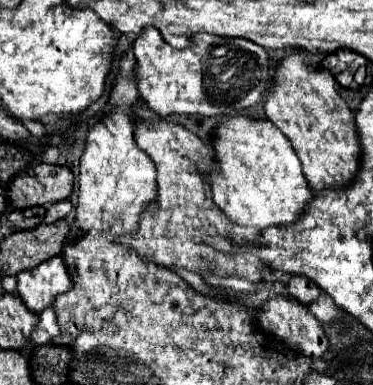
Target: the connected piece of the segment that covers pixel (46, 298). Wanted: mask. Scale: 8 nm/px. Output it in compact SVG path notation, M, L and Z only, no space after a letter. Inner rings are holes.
M60 255L48 259L46 263L40 263L30 271L22 271L16 277L18 295L34 313L40 313L50 307L56 295L70 291L74 285L70 279L70 271L66 271L66 261Z

